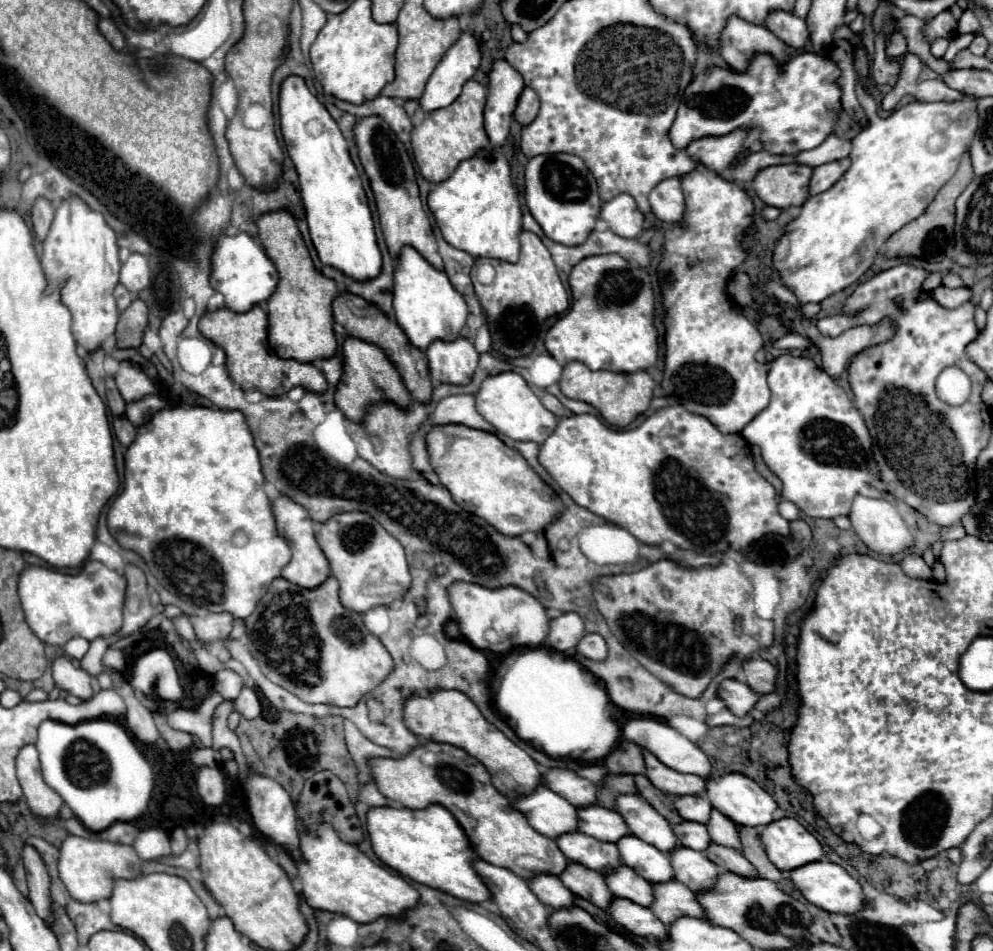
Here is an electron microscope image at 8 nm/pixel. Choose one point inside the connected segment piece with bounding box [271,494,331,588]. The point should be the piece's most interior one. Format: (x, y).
(308, 567)

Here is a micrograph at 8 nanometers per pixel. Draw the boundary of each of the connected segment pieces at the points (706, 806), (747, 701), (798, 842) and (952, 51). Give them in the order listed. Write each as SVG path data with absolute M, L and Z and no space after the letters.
M675 796L673 804L677 808L677 812L681 814L681 818L685 820L693 820L693 822L701 822L705 824L709 820L709 812L711 812L711 804L707 802L707 798L701 796Z
M727 678L719 684L717 690L717 698L725 702L725 706L735 714L735 716L745 716L749 714L749 710L753 708L753 704L757 702L757 692L753 692L747 684Z
M795 818L773 820L759 832L759 840L765 846L767 858L779 870L793 870L805 862L823 858L823 848L815 836L811 836Z
M974 33L959 34L957 37L950 41L950 45L947 49L947 52L943 56L943 59L949 62L953 61L955 56L961 50L969 47L969 44L972 42L974 36Z

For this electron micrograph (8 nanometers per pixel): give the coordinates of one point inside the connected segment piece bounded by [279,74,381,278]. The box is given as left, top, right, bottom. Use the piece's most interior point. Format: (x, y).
(340, 224)

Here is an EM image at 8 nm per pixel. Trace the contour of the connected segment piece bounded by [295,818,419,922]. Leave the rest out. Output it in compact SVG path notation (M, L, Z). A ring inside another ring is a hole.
M297 818L301 834L301 858L295 860L303 884L303 898L311 908L339 912L355 922L371 922L379 916L401 916L419 902L419 894L399 874L371 862L355 844L343 842L327 822L309 828L307 820Z

